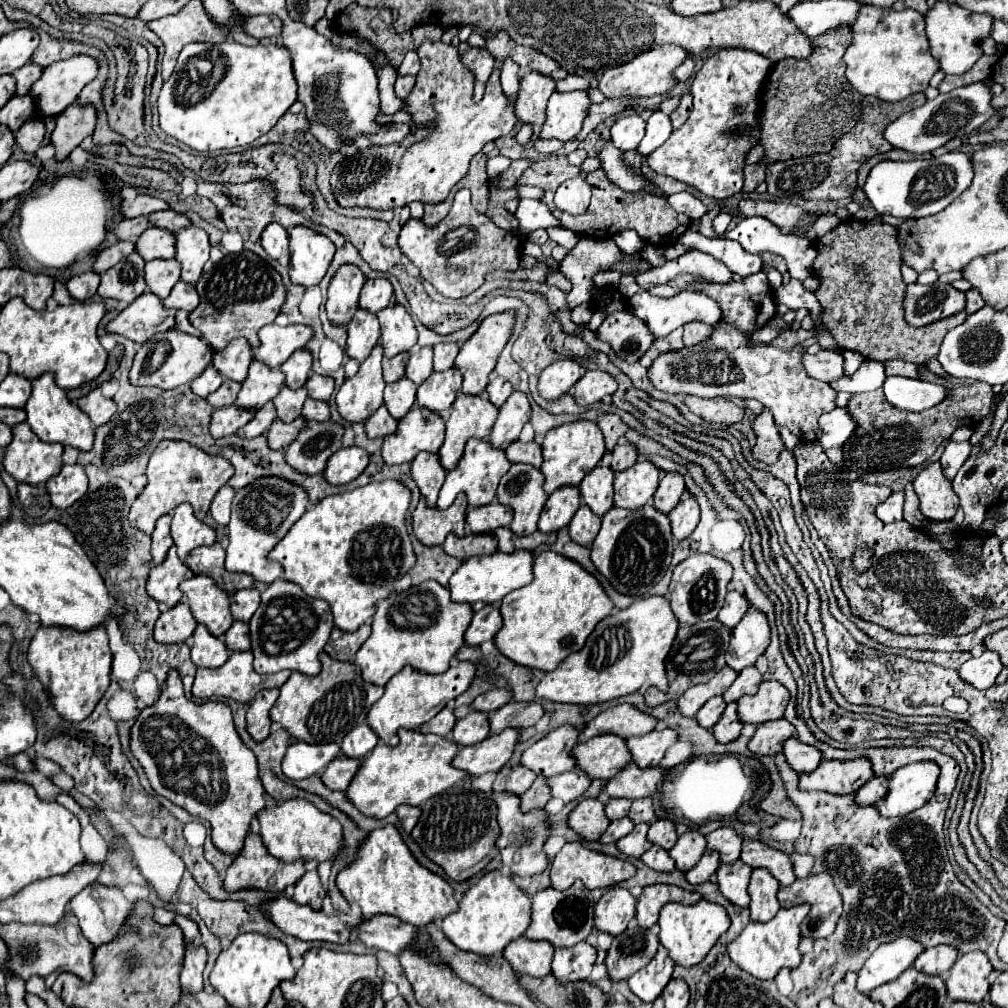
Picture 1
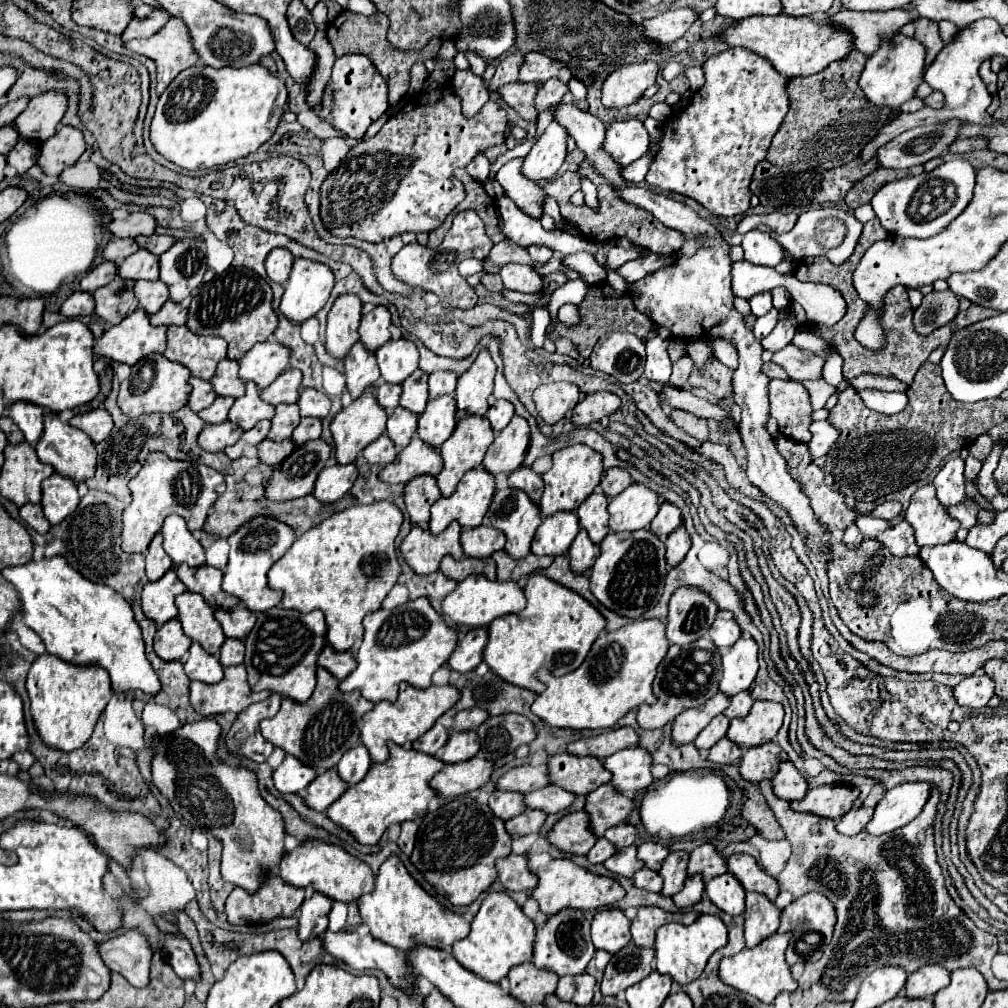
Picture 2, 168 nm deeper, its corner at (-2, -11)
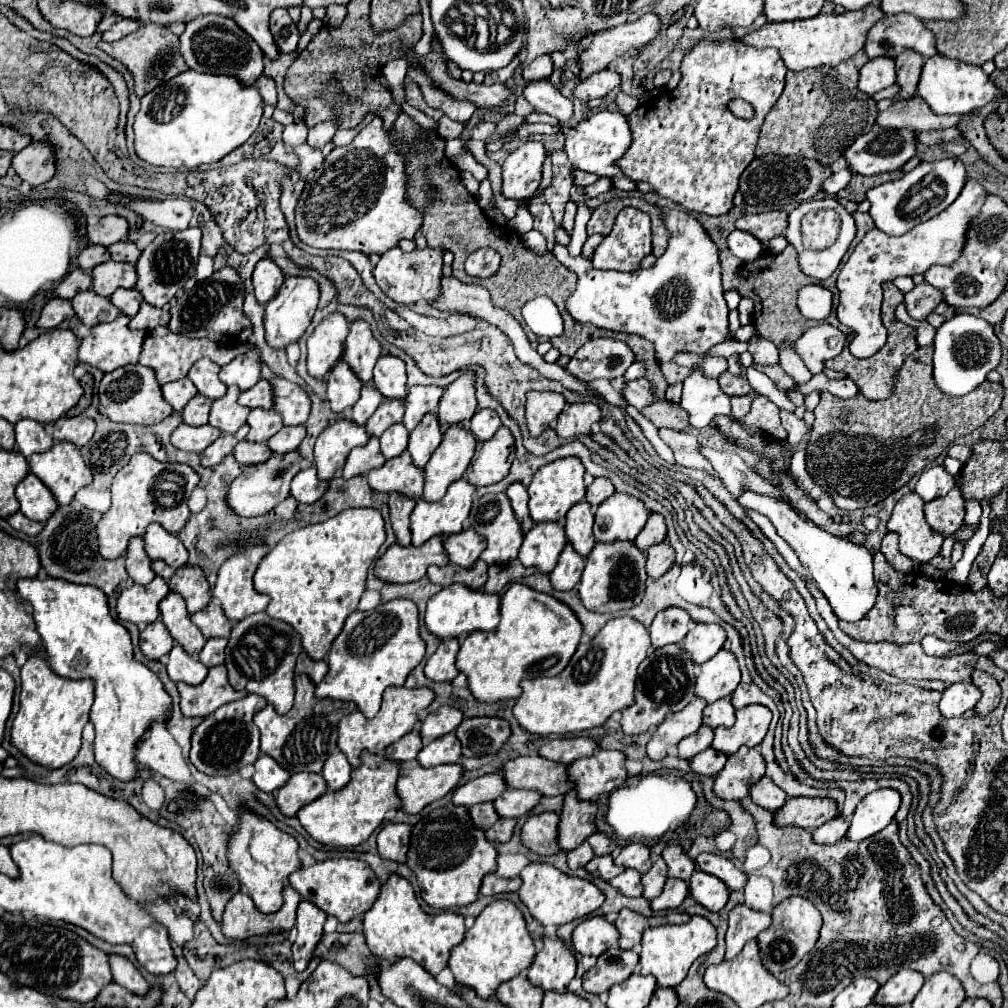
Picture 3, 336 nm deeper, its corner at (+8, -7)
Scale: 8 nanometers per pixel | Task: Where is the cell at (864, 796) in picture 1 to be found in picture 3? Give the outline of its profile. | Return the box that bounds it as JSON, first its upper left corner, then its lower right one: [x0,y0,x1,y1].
[812,814,848,844]

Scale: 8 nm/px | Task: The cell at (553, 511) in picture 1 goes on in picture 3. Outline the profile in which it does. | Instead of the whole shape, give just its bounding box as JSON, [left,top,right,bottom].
[518,522,566,574]

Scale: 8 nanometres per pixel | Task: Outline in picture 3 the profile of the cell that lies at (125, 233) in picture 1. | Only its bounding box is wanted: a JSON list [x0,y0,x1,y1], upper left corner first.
[78,244,110,272]

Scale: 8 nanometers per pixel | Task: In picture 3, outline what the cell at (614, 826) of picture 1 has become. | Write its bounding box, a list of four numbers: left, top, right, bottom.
[568,842,594,870]

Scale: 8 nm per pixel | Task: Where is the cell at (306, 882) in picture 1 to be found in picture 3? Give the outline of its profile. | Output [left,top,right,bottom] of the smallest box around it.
[292,900,326,972]

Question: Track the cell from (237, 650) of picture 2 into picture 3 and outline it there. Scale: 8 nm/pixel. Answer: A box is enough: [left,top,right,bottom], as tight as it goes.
[200,638,226,668]

